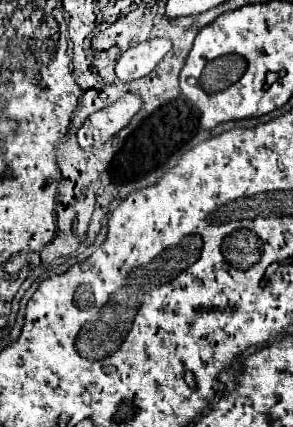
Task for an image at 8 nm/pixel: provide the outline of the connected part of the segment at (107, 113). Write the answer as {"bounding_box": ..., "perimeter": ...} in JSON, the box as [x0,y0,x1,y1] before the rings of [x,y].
{"bounding_box":[75,99,141,149],"perimeter":[[[119,99],[111,107],[105,107],[93,115],[89,115],[79,131],[75,133],[77,143],[81,149],[91,145],[101,145],[109,141],[115,133],[119,133],[131,117],[139,111],[141,99]]]}

